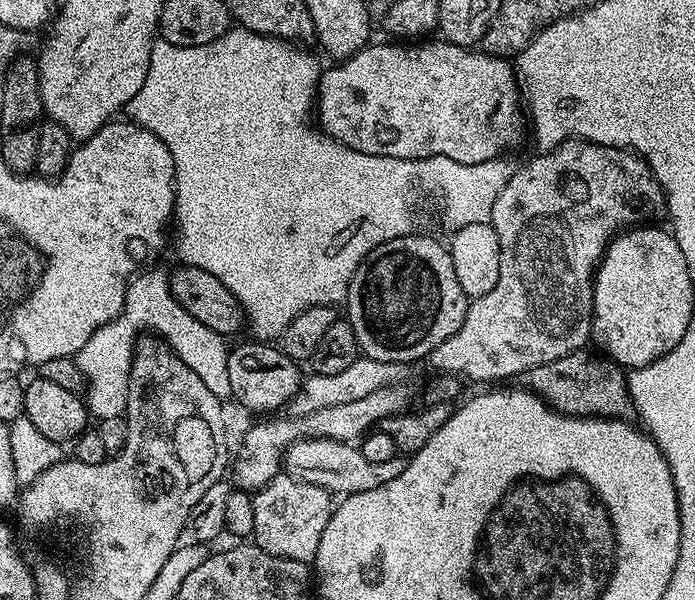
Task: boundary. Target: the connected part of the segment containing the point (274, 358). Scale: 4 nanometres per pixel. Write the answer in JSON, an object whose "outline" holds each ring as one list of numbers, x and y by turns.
{"outline":[[251,342,233,347,228,354,231,399,244,408,260,414,274,414,278,408,291,405,294,394,300,389,301,365,291,360,275,343]]}

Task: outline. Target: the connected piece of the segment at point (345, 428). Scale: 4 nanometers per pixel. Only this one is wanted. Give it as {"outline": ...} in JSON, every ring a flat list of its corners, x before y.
{"outline":[[389,386,382,390,374,390,374,394,366,394,366,398,358,398,356,402,346,402,342,406,326,406,322,410,314,410,314,414,306,414,288,420,264,418,244,436,240,444,240,453,235,453,235,483,244,490,259,490,266,487,281,471,285,452,296,440,304,437,314,439,336,439,356,442,361,439,382,418,396,416,409,407,408,392,404,386]]}

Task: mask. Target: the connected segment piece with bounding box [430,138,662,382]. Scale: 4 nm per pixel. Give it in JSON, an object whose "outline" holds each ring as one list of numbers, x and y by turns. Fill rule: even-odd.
{"outline":[[569,138,560,143,556,148,550,148,544,151,541,151,540,156,536,156,532,161,529,162,525,168,517,167,512,173,510,182,506,182,506,186,502,186,502,194,498,194,498,198,494,198,494,210,492,211,491,226,492,229,498,234,498,246,500,247,500,261,498,262,498,282,494,286,494,290,490,290,490,294,482,294,481,296,475,297,468,305,468,313,466,318,462,322,462,326,458,326,458,330,450,338,446,338,446,342,441,344,433,350,430,363,436,367,435,371,437,373,449,372,454,376,459,376,465,381,471,382,471,380,500,380,496,382,504,382,507,376,516,376,519,377,521,374,529,372,534,366,542,366,546,362,554,362,554,358,562,358,566,354,571,352,581,351,585,347,584,343,589,343,591,334,592,334,592,282,596,279,596,267,600,265,600,259,604,257,604,251,608,249,608,243,614,239,616,236,620,235,621,232,625,231,629,226,635,225,636,220,640,215,648,216,652,212,652,204,661,203,662,193,660,190,659,184,656,183,652,178,652,171,650,166,644,159,640,156,637,156,635,152,627,148,611,148,610,146,602,146,601,144,592,144,588,140,577,140,575,138]]}

